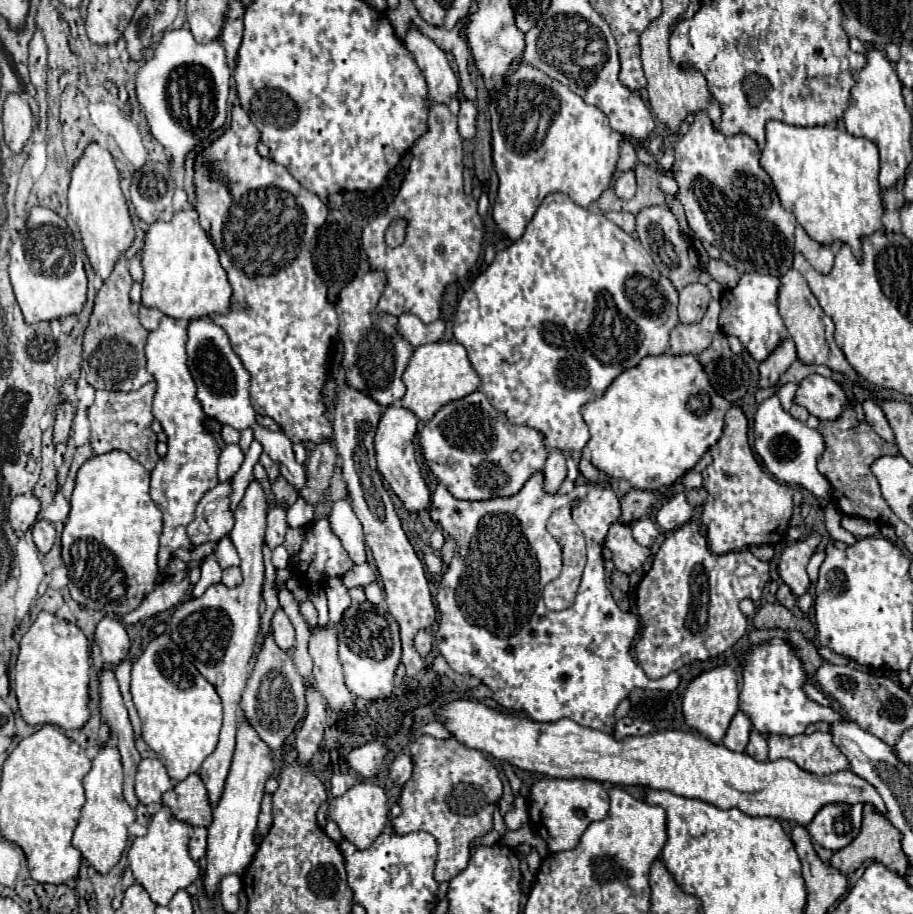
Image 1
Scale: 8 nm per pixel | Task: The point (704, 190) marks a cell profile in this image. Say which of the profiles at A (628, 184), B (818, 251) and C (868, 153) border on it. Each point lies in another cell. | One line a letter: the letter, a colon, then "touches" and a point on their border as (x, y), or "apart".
A: apart
B: touches (793, 238)
C: touches (774, 188)

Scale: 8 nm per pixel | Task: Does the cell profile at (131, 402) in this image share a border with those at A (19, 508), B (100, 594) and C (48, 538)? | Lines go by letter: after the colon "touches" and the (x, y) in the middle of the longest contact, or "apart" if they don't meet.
A: apart
B: touches (128, 455)
C: apart

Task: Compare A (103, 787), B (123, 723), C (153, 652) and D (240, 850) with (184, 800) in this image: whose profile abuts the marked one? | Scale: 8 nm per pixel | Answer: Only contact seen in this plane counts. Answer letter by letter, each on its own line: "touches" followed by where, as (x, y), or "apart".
A: apart
B: apart
C: touches (186, 776)
D: touches (211, 817)

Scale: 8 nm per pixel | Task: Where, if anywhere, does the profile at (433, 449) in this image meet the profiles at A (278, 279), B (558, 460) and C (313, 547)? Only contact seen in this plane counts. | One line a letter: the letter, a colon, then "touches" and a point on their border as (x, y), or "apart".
A: apart
B: touches (545, 461)
C: apart

